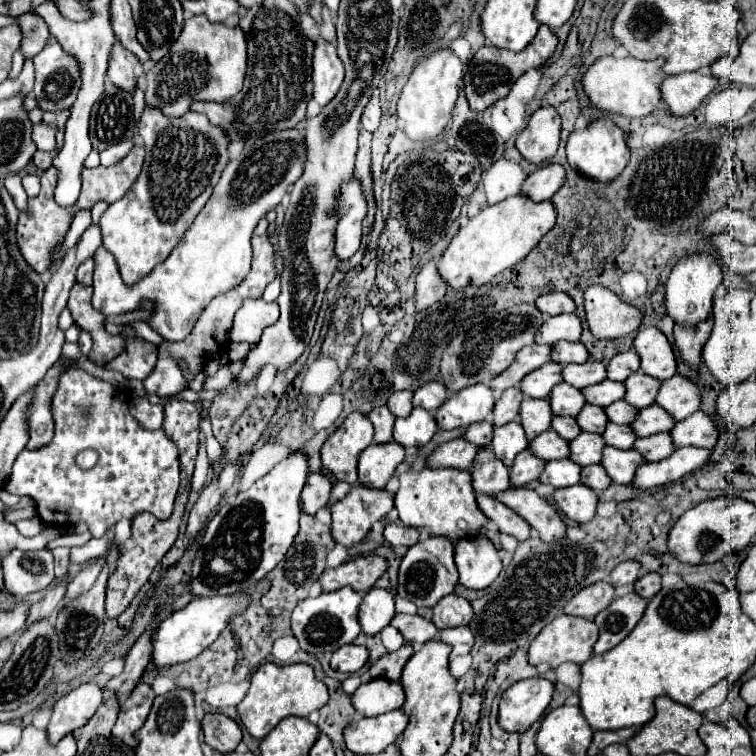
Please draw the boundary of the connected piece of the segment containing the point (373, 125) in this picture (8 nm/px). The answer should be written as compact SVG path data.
M376 95L368 101L368 105L366 105L366 109L364 109L362 125L364 125L364 129L370 131L370 133L374 133L374 131L378 129L378 125L380 125L380 101L378 101Z

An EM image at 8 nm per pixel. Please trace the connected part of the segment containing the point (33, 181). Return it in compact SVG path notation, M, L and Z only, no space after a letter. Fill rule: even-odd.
M26 175L22 179L22 185L24 185L28 197L36 197L38 191L40 191L40 177L38 175Z

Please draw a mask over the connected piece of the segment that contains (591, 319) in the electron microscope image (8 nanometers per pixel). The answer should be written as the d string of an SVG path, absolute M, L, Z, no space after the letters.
M592 285L584 293L586 319L596 339L620 339L636 333L642 325L644 313L638 307L624 303L614 291Z

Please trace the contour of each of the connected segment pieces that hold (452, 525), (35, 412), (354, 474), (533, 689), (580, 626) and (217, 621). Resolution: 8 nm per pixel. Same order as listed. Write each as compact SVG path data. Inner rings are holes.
M406 469L400 473L400 489L394 503L404 525L430 527L432 535L444 535L453 541L479 534L480 527L486 523L484 513L476 505L472 477L462 469Z
M58 359L56 365L52 369L48 369L44 379L38 383L36 397L30 407L30 417L28 417L28 423L30 423L30 441L26 445L28 449L40 449L40 447L48 445L48 441L52 441L52 437L54 437L52 397L56 393L60 375L64 371L68 371L70 367L74 367L74 363L76 361L70 361L70 359Z
M350 413L324 443L320 451L322 465L338 481L348 481L350 485L358 483L358 457L368 445L372 445L372 435L372 423L364 413Z
M532 677L510 685L500 699L498 723L508 733L524 733L546 711L554 685L544 677Z
M560 615L556 621L552 621L548 627L544 627L536 639L532 641L528 649L528 663L538 665L538 663L548 663L552 669L556 669L560 663L572 661L582 665L592 657L592 647L598 639L598 627L590 619L582 617L572 617L572 615Z
M246 595L206 597L206 599L196 597L196 599L192 599L186 607L174 611L170 617L166 617L154 629L154 633L152 633L152 655L150 655L152 665L158 669L158 667L170 667L170 665L178 665L178 663L194 659L220 635L220 631L226 627L230 617L244 611L246 605L248 605Z

